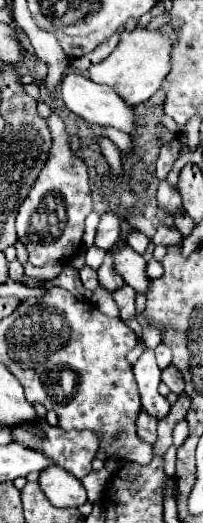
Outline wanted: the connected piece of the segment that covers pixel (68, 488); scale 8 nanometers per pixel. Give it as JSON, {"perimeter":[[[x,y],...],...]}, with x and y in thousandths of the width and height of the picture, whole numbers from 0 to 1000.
{"perimeter":[[[281,889],[232,893],[202,904],[192,927],[271,969],[399,969],[409,962],[429,962],[409,924],[379,912],[360,912],[360,904],[330,904]]]}

